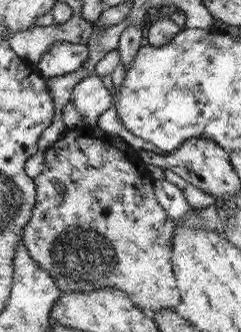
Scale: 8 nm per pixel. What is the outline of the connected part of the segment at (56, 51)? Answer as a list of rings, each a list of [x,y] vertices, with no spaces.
[[[57,41],[47,48],[36,67],[45,77],[57,77],[77,71],[87,61],[87,57],[87,45]]]

